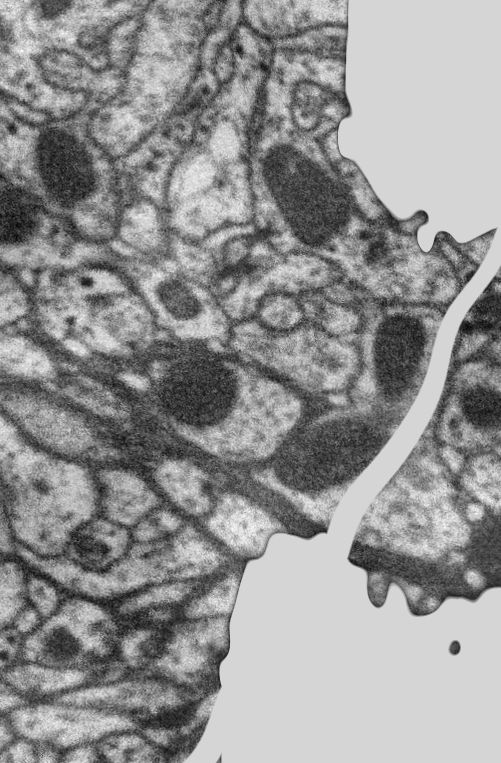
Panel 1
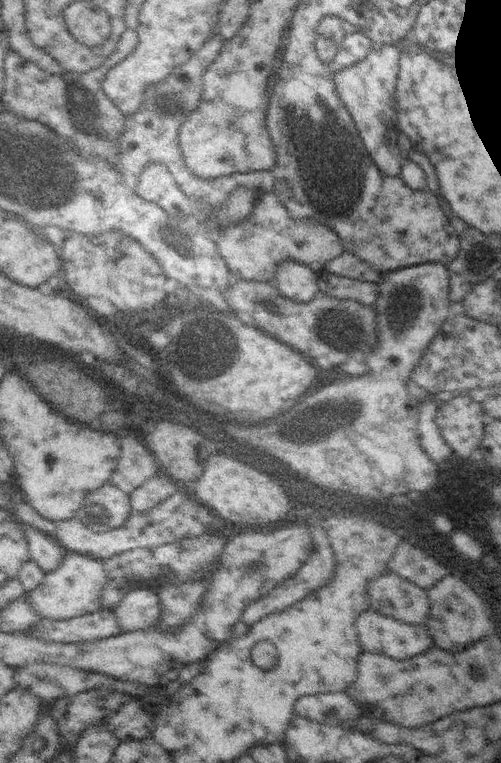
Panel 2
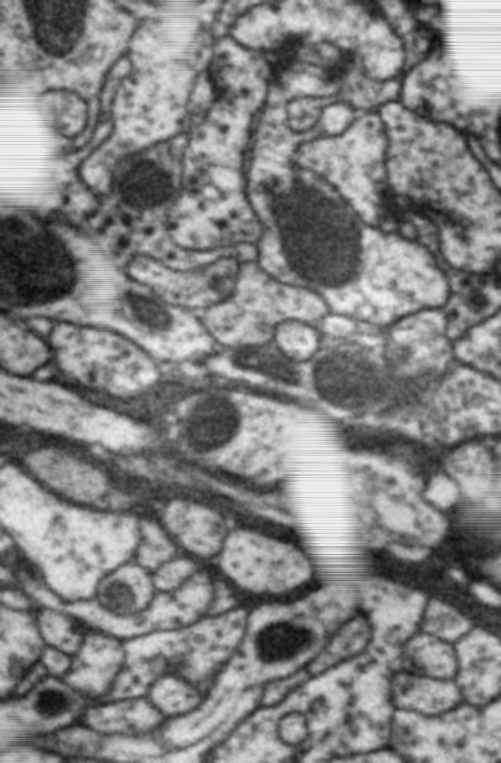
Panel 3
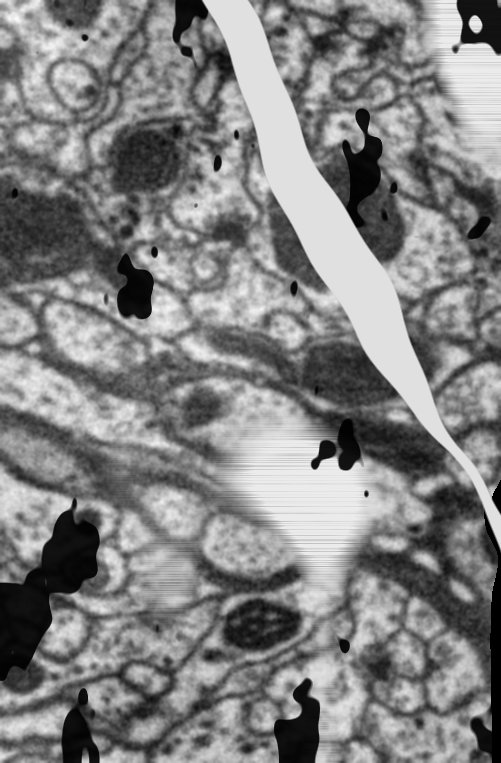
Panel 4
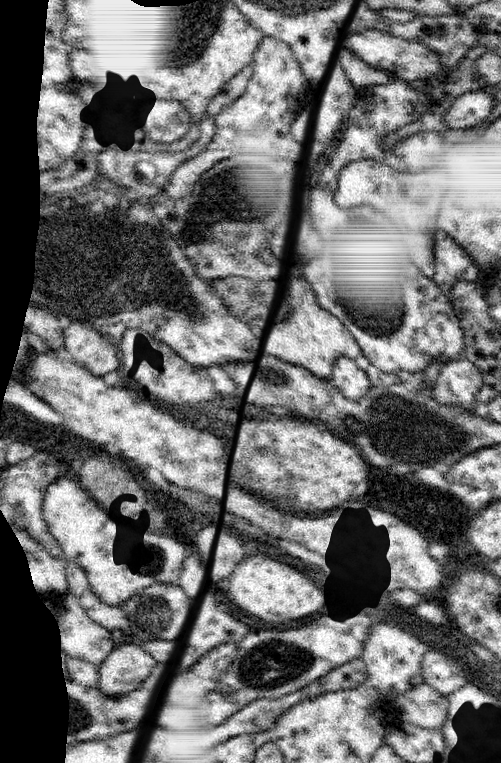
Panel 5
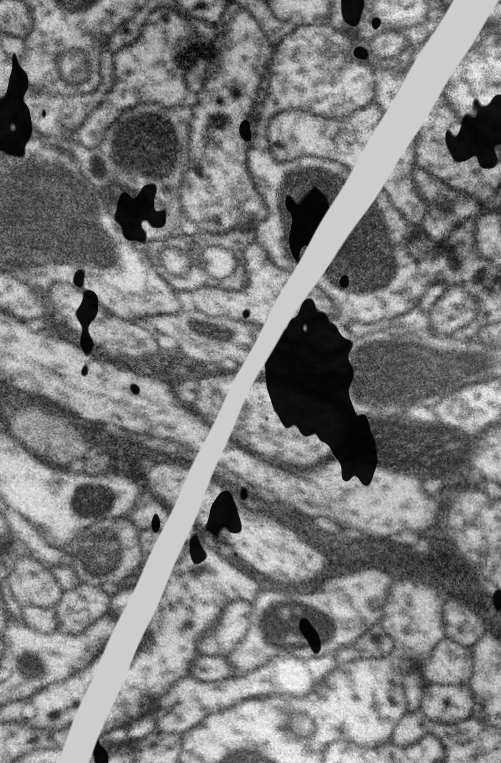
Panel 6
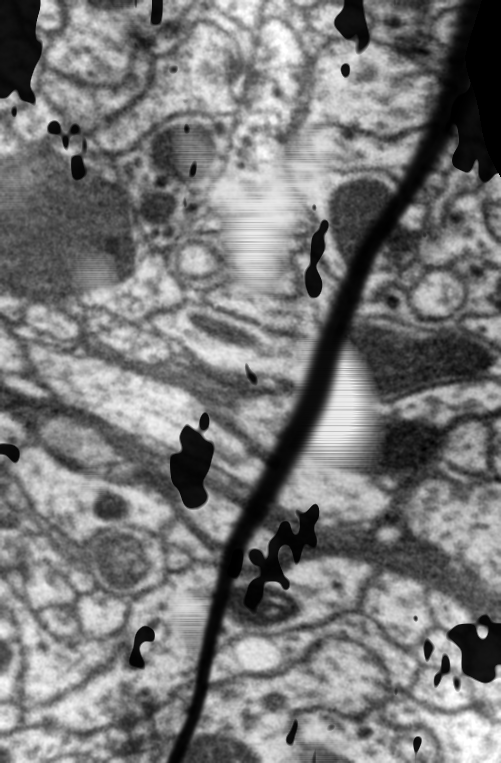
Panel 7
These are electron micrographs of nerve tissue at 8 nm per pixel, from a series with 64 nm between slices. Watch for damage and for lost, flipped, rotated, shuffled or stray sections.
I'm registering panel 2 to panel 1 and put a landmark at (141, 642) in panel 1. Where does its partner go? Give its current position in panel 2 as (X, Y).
(135, 603)

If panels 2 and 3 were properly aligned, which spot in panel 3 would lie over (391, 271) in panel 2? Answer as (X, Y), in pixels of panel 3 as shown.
(387, 323)

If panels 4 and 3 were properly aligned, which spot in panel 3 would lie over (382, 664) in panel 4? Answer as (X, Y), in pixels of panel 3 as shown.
(409, 669)

